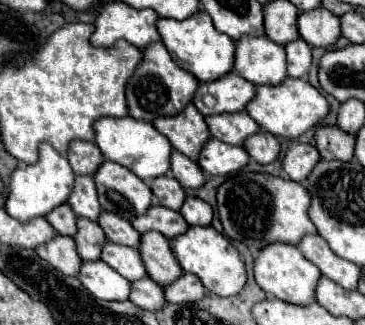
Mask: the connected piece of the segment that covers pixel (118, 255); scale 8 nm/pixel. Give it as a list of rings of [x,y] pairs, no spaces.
[[[106,242],[102,246],[102,256],[100,258],[130,282],[146,278],[144,264],[142,264],[140,254],[136,252],[136,248],[120,246],[120,244],[114,244],[114,242]]]

